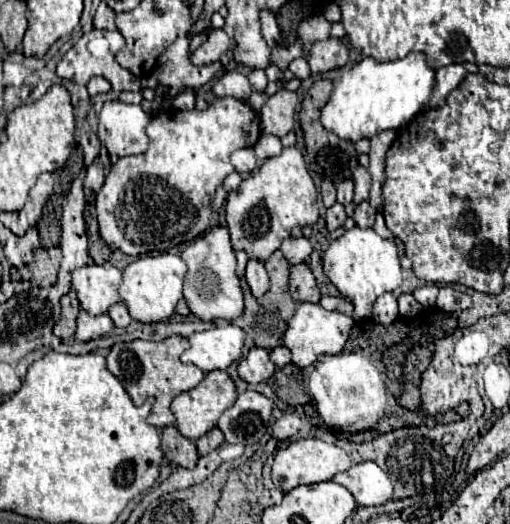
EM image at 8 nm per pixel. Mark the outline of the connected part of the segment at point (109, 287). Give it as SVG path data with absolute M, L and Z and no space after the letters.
M88 264L72 272L72 288L80 300L82 310L88 314L104 314L112 304L120 302L118 286L122 284L122 272L106 264Z

